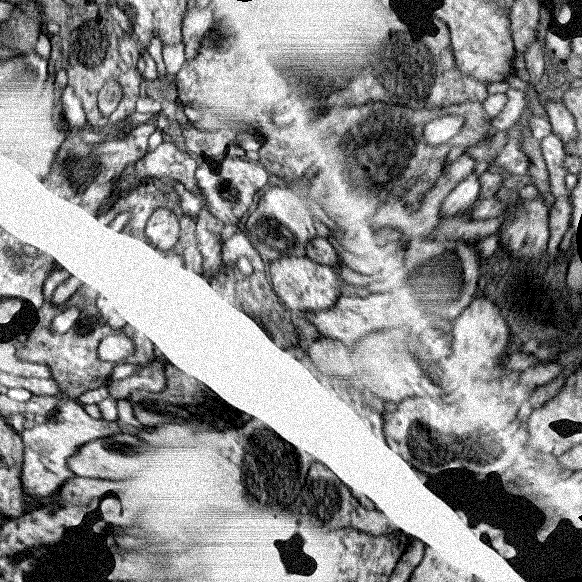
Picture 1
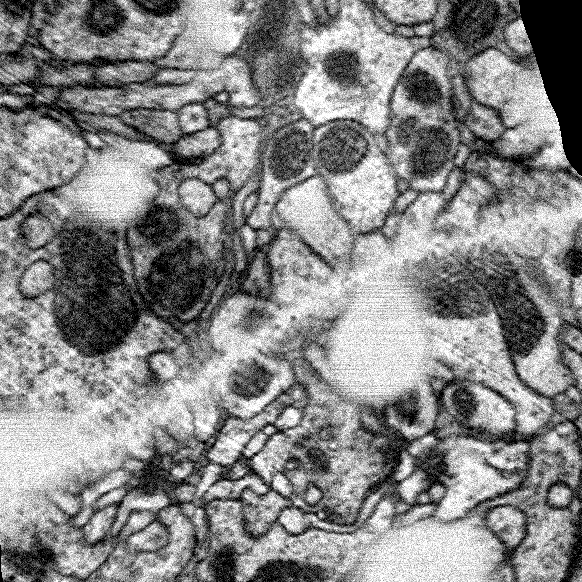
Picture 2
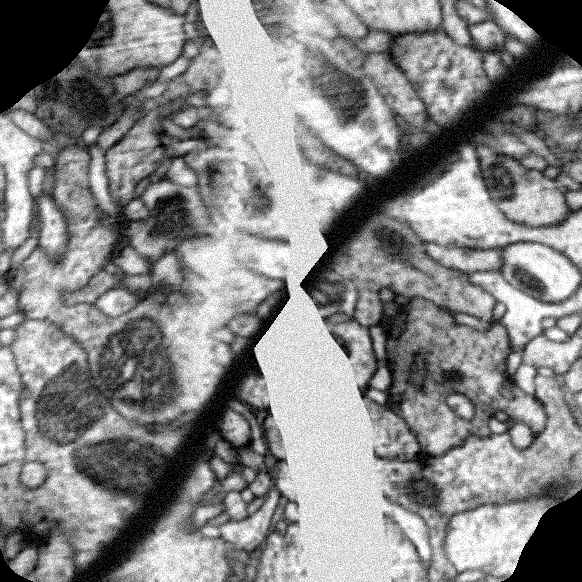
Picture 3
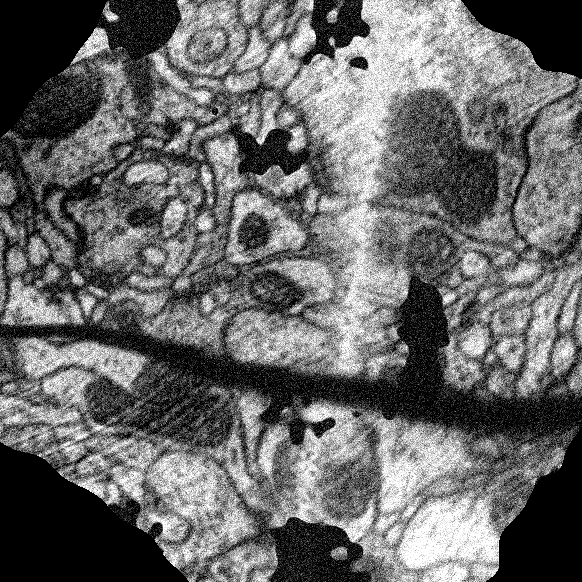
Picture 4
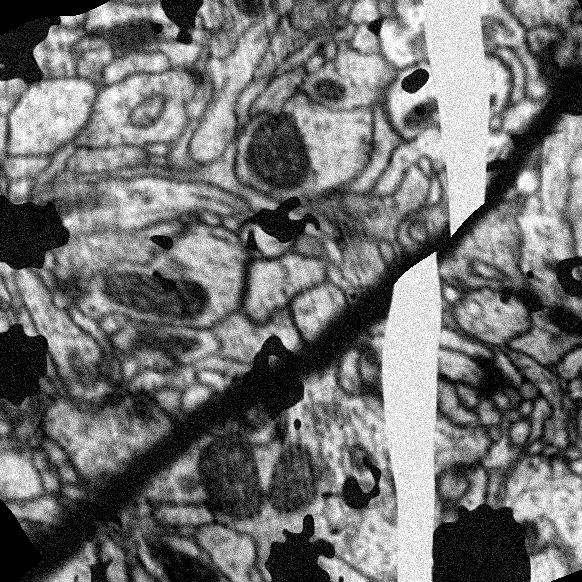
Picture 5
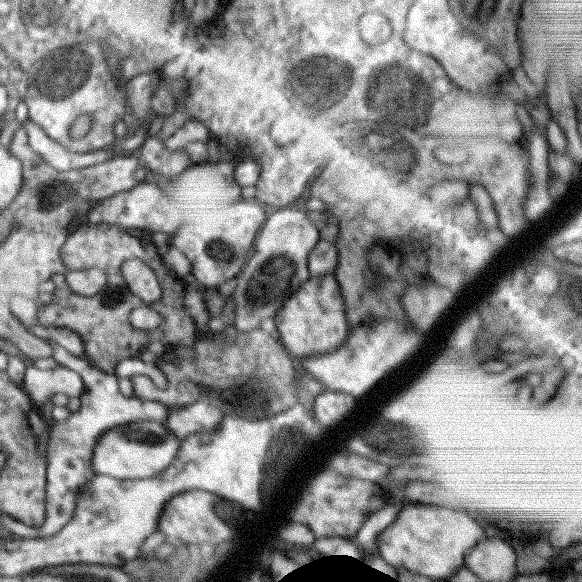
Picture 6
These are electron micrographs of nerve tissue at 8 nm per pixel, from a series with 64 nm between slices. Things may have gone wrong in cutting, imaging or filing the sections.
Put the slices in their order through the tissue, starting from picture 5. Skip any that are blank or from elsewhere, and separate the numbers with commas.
5, 3, 6, 1, 4, 2

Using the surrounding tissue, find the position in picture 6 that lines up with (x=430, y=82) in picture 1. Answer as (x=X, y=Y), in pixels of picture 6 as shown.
(x=423, y=108)

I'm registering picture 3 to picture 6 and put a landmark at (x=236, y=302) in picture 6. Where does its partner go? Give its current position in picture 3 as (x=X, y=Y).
(x=346, y=300)

